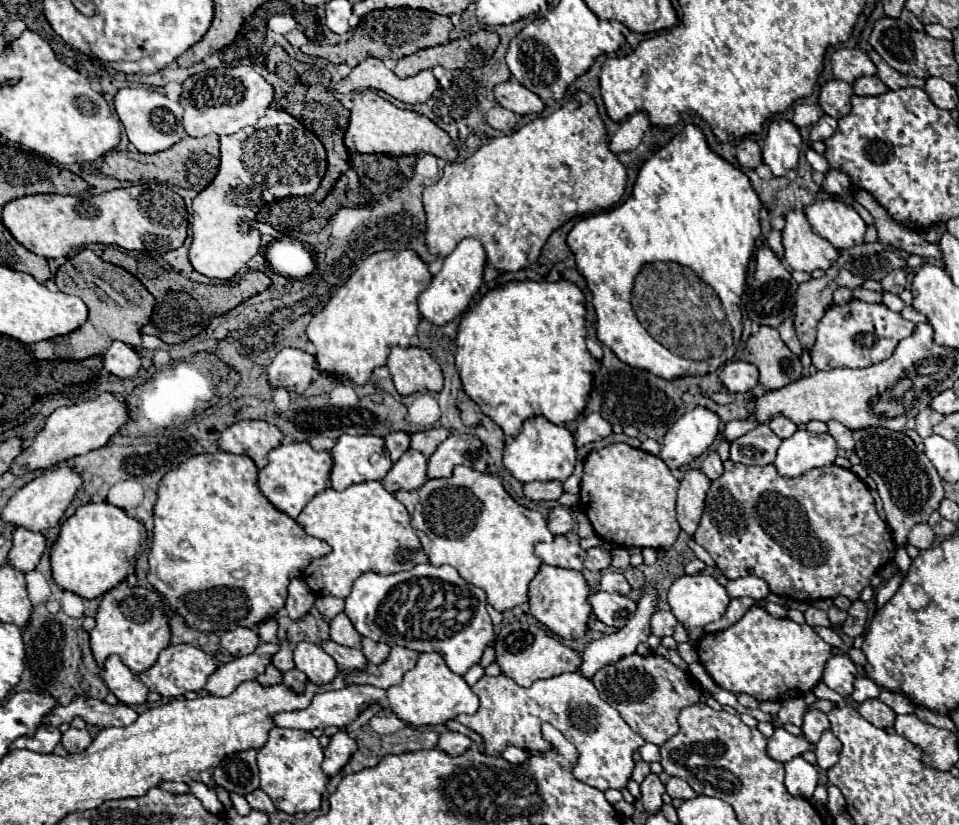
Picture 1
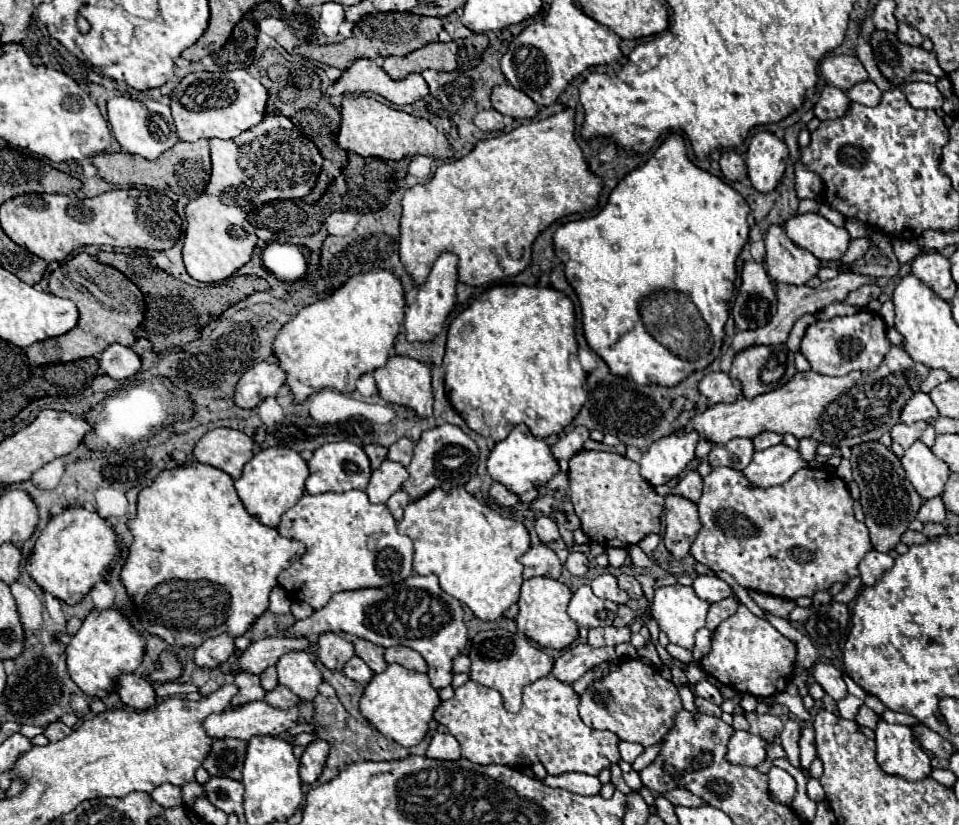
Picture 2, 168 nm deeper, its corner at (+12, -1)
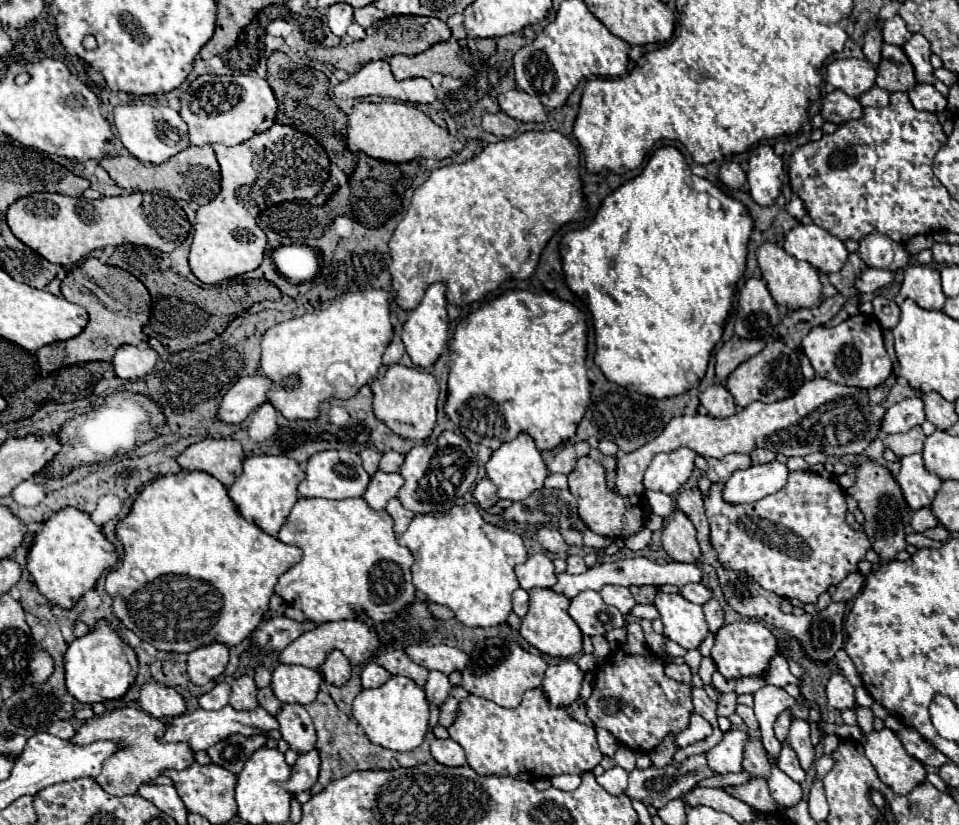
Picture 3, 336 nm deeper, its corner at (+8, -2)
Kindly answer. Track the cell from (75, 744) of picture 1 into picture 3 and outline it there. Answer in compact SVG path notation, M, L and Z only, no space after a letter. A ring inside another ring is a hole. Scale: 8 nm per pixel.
M55 721L51 727L49 727L49 733L59 737L59 739L71 739L75 735L75 729L69 721Z

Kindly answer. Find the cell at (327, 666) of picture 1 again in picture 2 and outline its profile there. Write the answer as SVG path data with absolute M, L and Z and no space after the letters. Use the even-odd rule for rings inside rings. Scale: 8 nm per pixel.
M287 652L279 658L275 668L279 684L295 692L301 700L313 700L317 696L323 678L307 652Z

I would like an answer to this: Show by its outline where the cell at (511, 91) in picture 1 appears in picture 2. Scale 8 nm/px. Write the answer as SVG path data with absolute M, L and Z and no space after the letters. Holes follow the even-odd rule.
M511 84L495 86L491 94L491 104L497 112L523 120L523 118L535 118L537 116L537 104L521 90L511 88Z

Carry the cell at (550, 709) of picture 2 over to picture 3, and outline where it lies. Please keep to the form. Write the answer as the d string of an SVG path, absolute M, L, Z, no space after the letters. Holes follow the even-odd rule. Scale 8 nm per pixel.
M541 687L527 691L515 709L503 709L493 701L469 695L459 703L457 717L447 731L463 747L469 767L479 775L513 775L537 781L561 773L583 775L603 759L595 727L569 717L567 707L551 705Z

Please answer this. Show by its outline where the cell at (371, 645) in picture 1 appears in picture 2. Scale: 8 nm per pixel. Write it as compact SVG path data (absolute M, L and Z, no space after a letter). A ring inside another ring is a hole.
M363 638L355 640L355 654L373 670L373 672L383 672L387 668L387 662L383 658L385 648L377 646L373 642L367 642Z

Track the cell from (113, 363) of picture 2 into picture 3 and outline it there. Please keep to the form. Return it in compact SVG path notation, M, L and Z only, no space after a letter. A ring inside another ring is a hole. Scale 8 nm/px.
M121 345L113 357L113 369L115 375L121 379L139 379L153 371L157 363L157 353L149 347L133 347L133 345Z

